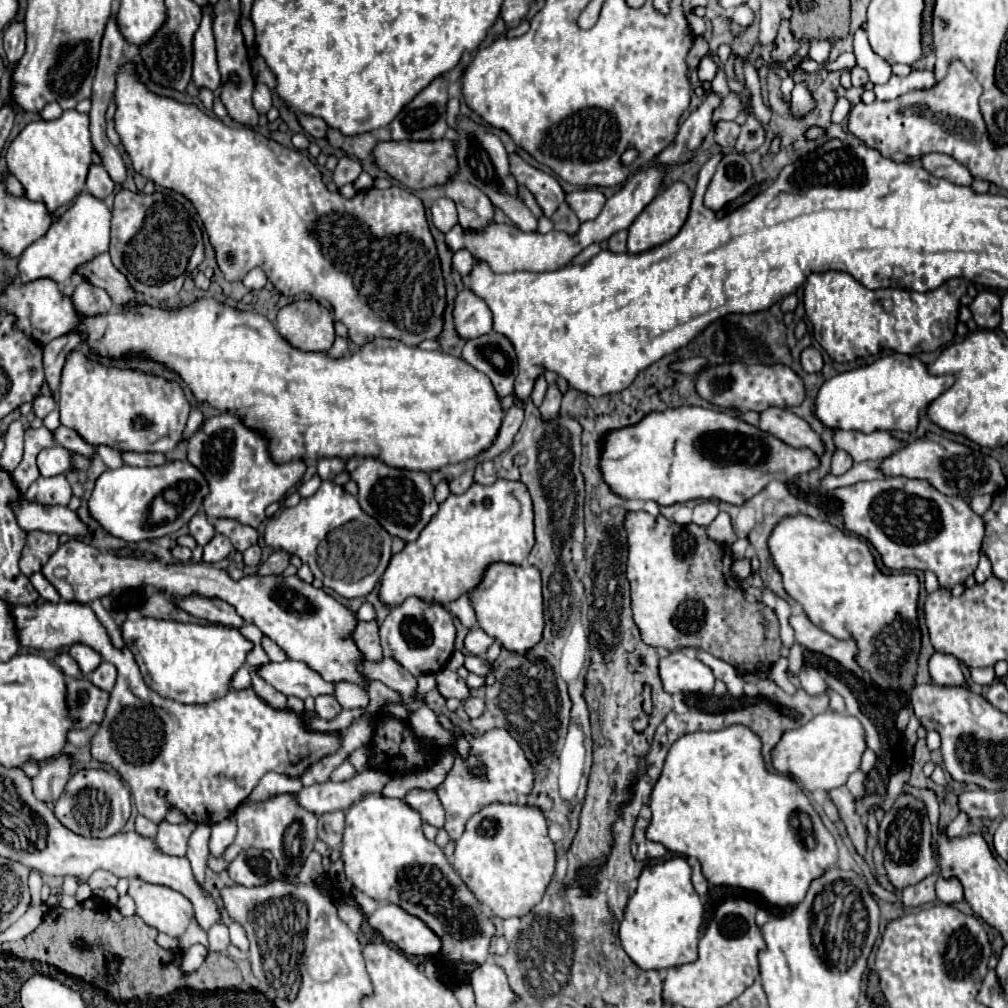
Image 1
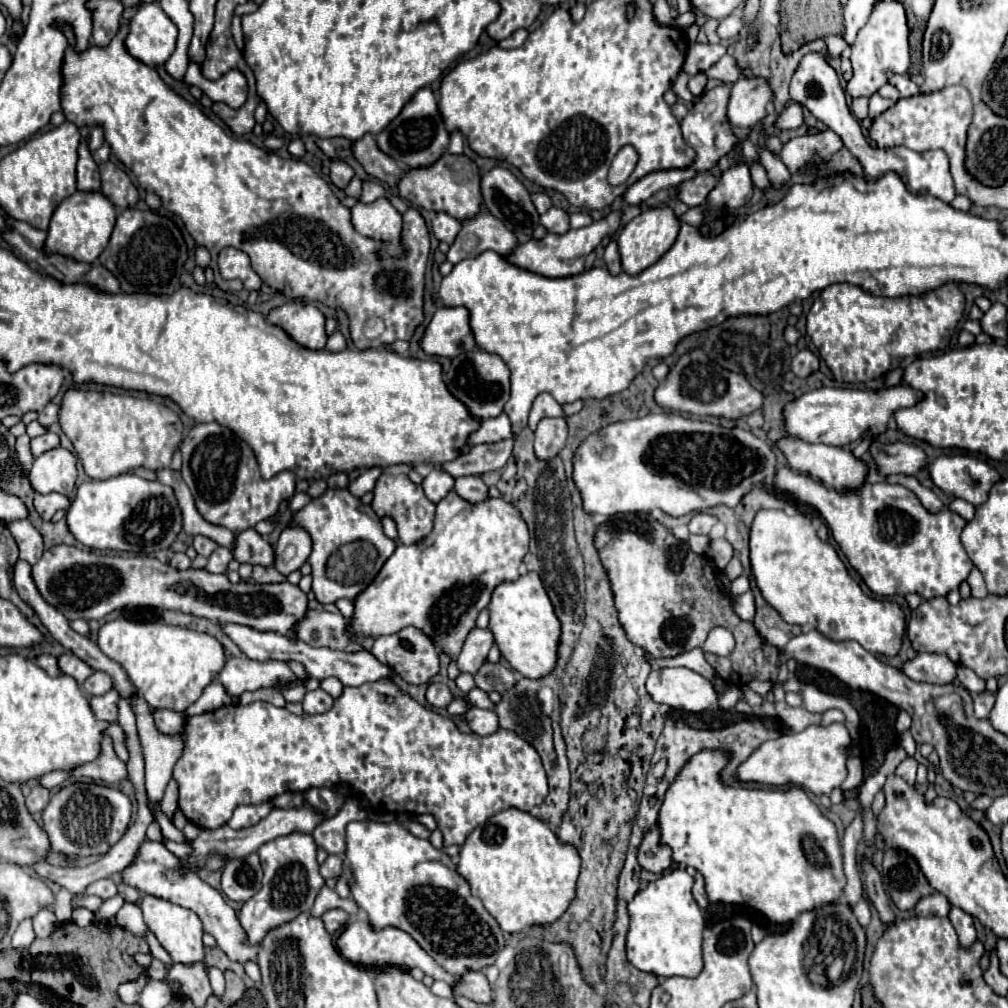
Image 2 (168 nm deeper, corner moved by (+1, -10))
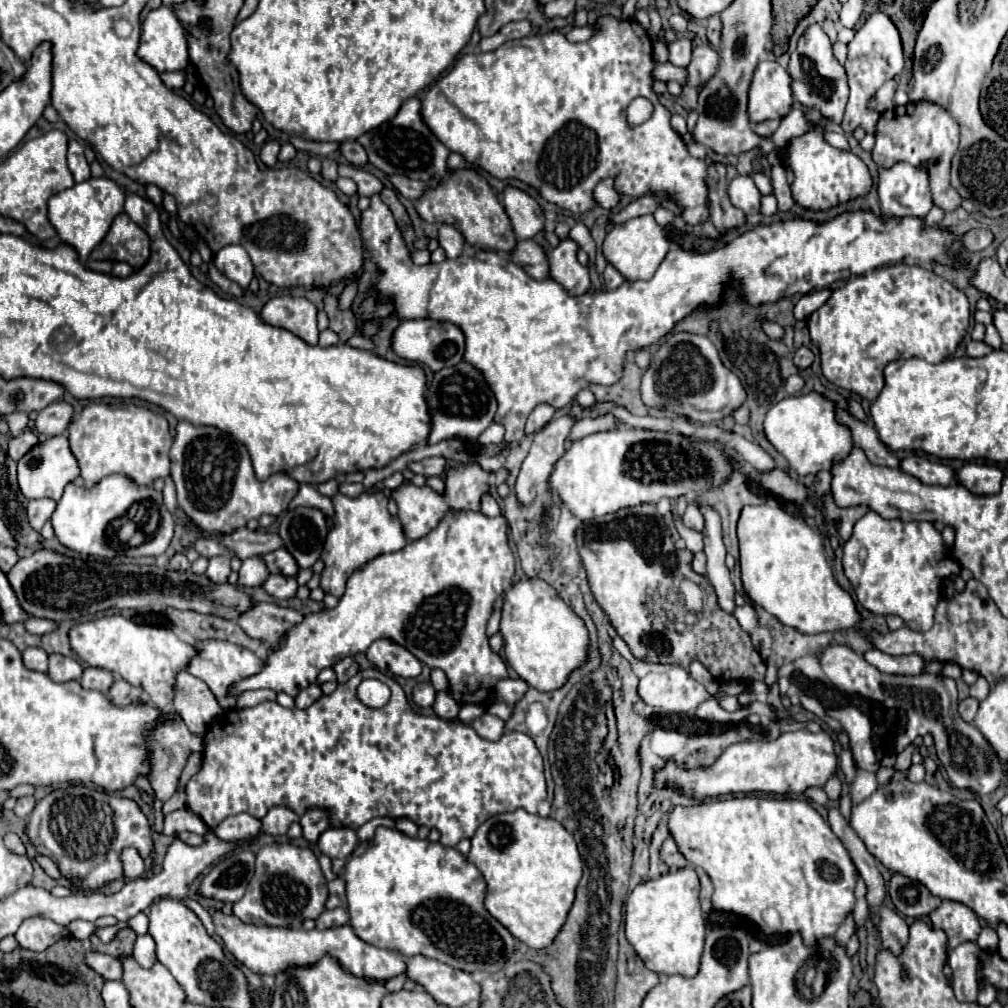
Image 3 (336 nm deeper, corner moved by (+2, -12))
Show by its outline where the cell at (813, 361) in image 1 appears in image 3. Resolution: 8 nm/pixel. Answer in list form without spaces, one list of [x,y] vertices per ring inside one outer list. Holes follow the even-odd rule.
[[[806,346],[798,348],[798,350],[796,350],[796,354],[794,354],[794,364],[796,364],[800,370],[808,368],[808,366],[812,364],[812,360],[814,360],[814,354],[812,354],[812,350],[810,350],[810,348],[806,348]]]

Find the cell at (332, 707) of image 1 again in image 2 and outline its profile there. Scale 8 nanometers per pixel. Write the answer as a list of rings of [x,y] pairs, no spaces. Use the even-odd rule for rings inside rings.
[[[321,688],[307,692],[303,698],[303,710],[307,714],[325,714],[325,710],[329,710],[331,706],[333,706],[333,698]]]

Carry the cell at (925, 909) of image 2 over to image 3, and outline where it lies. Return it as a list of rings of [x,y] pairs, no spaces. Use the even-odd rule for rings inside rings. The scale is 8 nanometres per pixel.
[[[944,900],[942,906],[938,910],[934,910],[930,914],[930,920],[936,928],[944,930],[948,936],[948,952],[946,964],[943,973],[950,985],[953,984],[953,972],[948,964],[949,955],[958,944],[964,942],[976,942],[978,934],[980,934],[980,922],[978,916],[964,904],[960,902],[952,902],[952,900]]]

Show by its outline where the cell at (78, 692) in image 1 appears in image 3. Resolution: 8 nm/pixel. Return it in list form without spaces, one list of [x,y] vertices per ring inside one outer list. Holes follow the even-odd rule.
[[[116,676],[116,682],[114,682],[112,688],[110,688],[110,698],[112,698],[112,702],[118,704],[118,706],[126,706],[126,704],[138,700],[138,698],[142,698],[142,694],[144,694],[142,688],[128,684],[128,682],[126,682],[124,678],[120,678],[120,676]]]

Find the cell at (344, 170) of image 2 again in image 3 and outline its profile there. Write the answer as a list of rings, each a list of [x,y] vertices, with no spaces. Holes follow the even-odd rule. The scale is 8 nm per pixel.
[[[322,158],[322,170],[320,170],[324,180],[336,180],[338,172],[336,172],[336,162],[330,158]]]

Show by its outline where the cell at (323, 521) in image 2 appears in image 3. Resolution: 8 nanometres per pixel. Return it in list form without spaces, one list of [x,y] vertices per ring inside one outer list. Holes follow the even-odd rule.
[[[338,492],[332,500],[336,504],[336,514],[334,514],[334,526],[330,528],[330,534],[326,538],[326,546],[322,552],[324,570],[322,570],[320,586],[324,592],[340,598],[344,594],[346,580],[354,570],[358,570],[378,554],[402,550],[408,540],[404,536],[398,516],[392,516],[388,512],[386,508],[388,496],[384,492],[376,492],[376,494],[364,492],[358,498],[348,498]]]

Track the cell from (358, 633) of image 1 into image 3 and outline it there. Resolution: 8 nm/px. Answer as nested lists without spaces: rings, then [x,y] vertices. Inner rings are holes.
[[[252,602],[252,608],[240,616],[238,624],[250,638],[260,638],[266,644],[276,644],[280,636],[302,620],[302,614],[276,604]]]

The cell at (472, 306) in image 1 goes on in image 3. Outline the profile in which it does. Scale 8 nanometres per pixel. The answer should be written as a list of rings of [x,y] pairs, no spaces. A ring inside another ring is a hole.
[[[430,318],[424,320],[404,320],[392,334],[390,338],[392,350],[410,362],[418,362],[426,368],[430,368],[432,372],[438,372],[444,366],[452,366],[458,364],[462,360],[464,354],[464,334],[458,326],[450,324],[450,322],[434,322]]]

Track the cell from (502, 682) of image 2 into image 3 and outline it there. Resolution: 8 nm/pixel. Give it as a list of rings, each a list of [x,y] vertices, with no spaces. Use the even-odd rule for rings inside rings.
[[[506,678],[506,680],[500,680],[496,684],[496,694],[510,706],[514,706],[528,690],[530,686],[524,682],[524,680],[512,680],[512,678]]]

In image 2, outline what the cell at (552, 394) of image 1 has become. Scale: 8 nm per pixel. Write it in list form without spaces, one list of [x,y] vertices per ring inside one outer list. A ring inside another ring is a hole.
[[[543,418],[535,430],[535,454],[541,460],[549,460],[565,446],[567,422],[565,418]]]

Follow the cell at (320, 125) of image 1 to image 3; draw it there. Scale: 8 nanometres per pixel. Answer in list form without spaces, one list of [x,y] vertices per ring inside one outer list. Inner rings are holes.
[[[352,140],[350,142],[344,142],[342,148],[340,148],[340,152],[354,166],[364,166],[368,162],[368,156],[366,156],[364,148],[358,142],[352,142]]]

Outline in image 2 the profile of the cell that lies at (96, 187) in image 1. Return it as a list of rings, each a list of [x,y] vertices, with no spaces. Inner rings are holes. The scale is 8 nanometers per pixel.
[[[89,128],[81,130],[81,146],[79,146],[79,162],[77,162],[77,190],[81,192],[101,192],[101,180],[99,180],[99,168],[85,146],[85,136]]]

